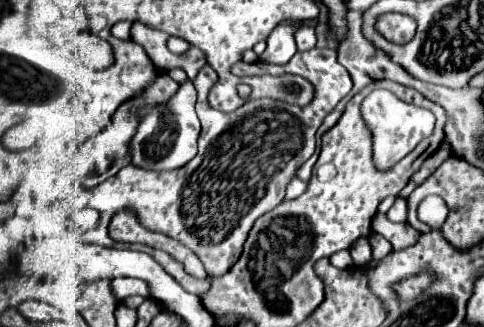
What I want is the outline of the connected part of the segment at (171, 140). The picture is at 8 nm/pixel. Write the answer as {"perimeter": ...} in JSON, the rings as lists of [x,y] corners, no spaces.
{"perimeter":[[[185,81],[179,91],[163,105],[153,105],[141,119],[137,133],[129,143],[131,163],[145,169],[177,169],[191,161],[197,153],[197,135],[201,131],[195,115],[195,89],[191,81]]]}

